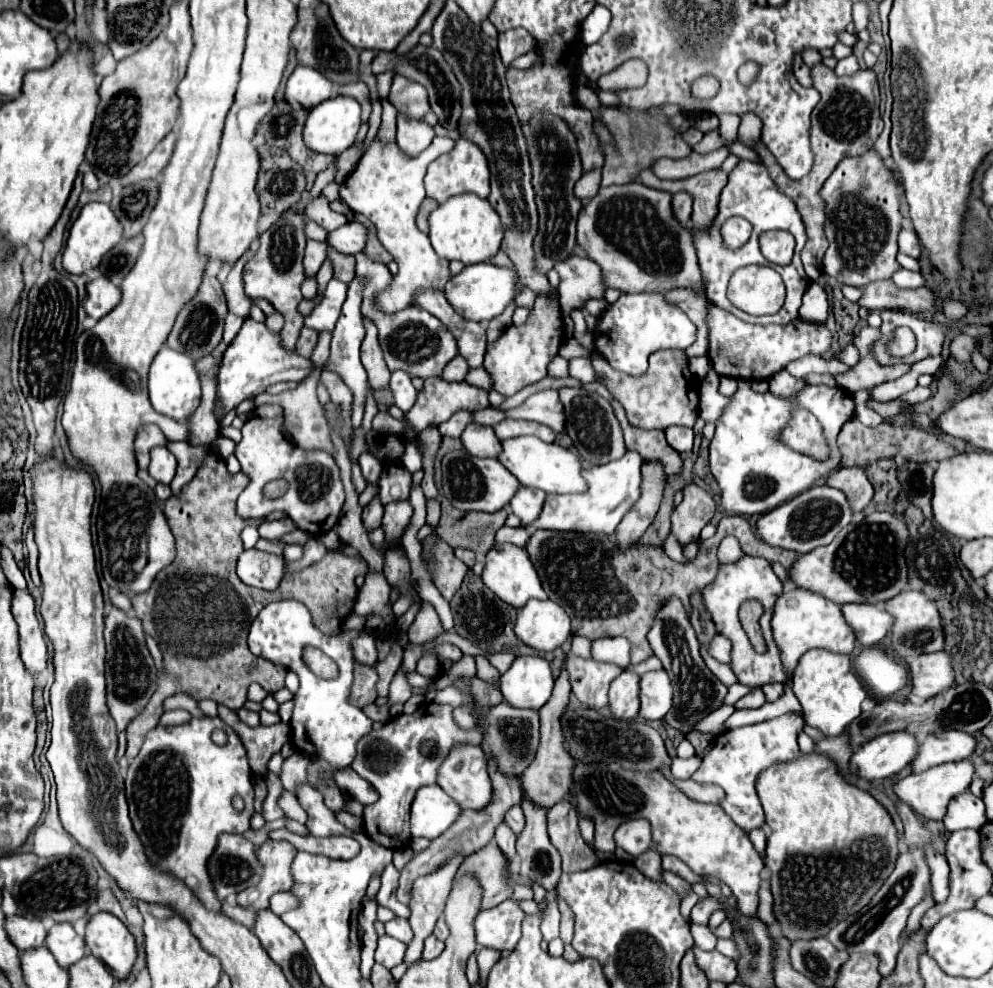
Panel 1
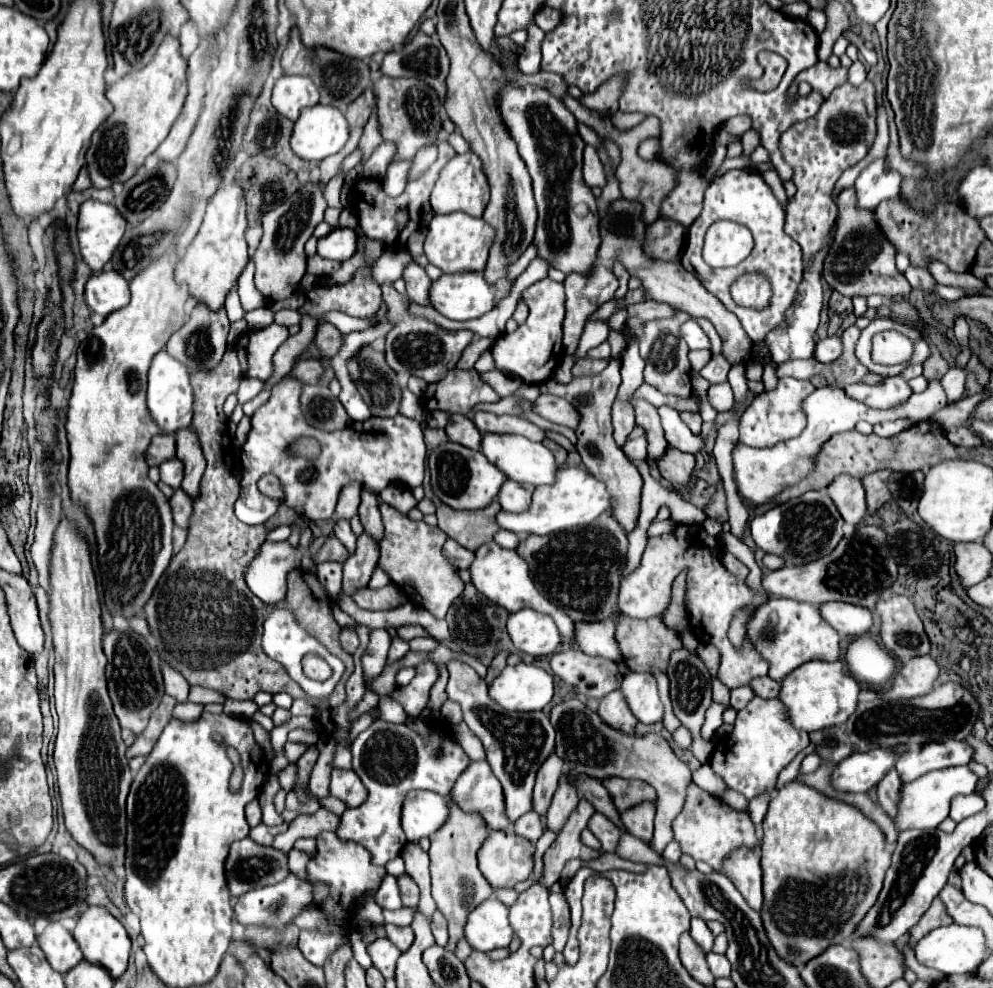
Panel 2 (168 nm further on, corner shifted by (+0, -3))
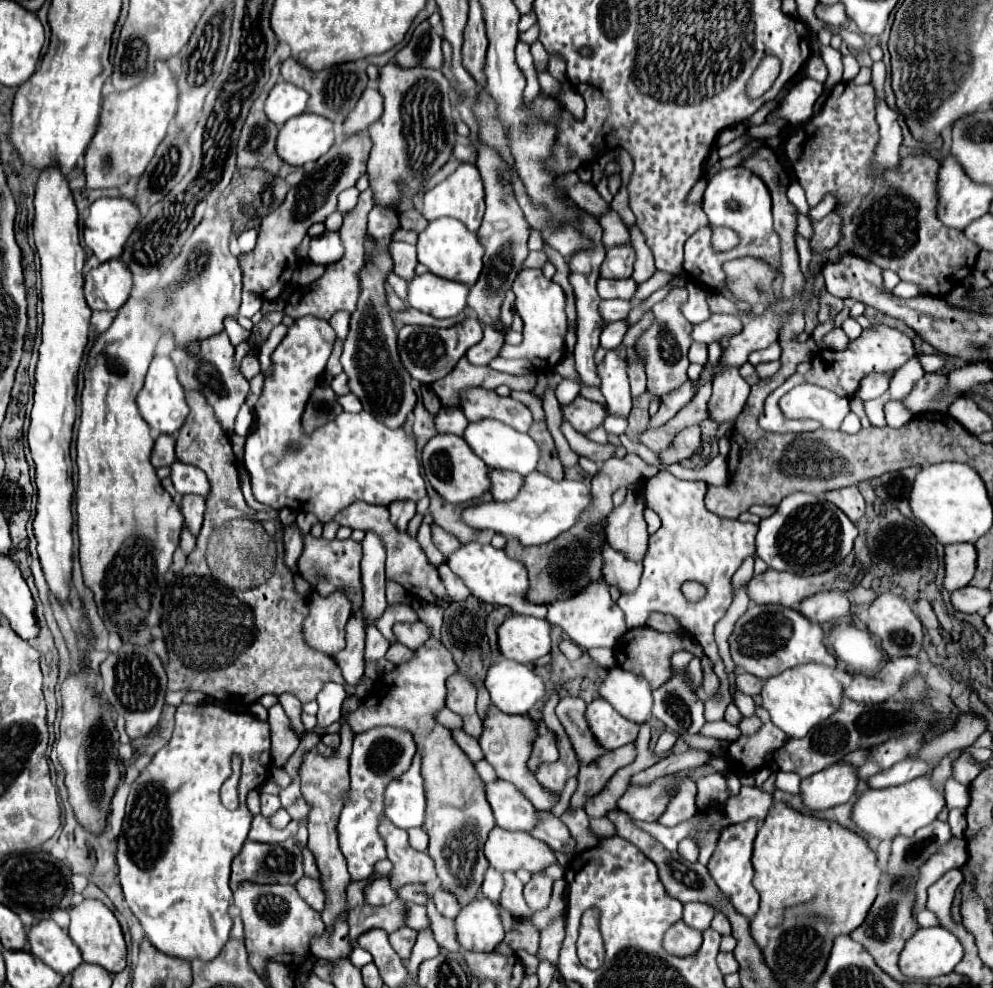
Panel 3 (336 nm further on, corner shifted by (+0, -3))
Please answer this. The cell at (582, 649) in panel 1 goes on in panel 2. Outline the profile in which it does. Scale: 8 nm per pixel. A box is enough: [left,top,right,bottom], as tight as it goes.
[470,543,576,641]

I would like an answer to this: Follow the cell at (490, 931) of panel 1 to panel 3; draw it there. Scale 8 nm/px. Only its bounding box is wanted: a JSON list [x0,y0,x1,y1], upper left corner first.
[454,897,504,953]

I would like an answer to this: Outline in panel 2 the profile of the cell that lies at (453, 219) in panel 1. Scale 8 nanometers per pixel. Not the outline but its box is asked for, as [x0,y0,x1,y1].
[424,211,496,273]

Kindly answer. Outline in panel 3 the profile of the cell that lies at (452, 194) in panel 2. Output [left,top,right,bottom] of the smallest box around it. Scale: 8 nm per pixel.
[422,163,484,231]

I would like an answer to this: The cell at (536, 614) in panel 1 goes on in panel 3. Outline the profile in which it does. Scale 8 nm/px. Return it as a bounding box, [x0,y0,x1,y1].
[498,615,550,665]

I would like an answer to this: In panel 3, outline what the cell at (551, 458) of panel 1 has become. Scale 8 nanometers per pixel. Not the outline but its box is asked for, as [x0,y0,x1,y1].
[462,419,540,475]

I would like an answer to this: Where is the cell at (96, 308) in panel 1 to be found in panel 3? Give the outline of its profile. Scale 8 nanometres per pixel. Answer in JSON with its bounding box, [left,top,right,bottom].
[84,259,132,311]

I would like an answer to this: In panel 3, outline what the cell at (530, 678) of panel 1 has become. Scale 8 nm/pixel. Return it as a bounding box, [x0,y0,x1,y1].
[484,659,544,715]

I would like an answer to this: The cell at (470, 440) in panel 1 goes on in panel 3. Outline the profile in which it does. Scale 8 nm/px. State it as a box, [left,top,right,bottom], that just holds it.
[434,407,468,435]

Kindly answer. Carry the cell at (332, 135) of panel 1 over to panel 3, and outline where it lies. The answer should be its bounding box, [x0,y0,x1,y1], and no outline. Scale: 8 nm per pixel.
[276,113,334,167]

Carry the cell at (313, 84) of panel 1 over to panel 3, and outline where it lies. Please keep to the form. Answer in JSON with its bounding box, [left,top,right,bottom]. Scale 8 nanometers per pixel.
[264,81,308,127]

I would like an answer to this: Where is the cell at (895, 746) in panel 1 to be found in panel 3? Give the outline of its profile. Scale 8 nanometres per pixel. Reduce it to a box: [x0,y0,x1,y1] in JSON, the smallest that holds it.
[800,765,856,811]

